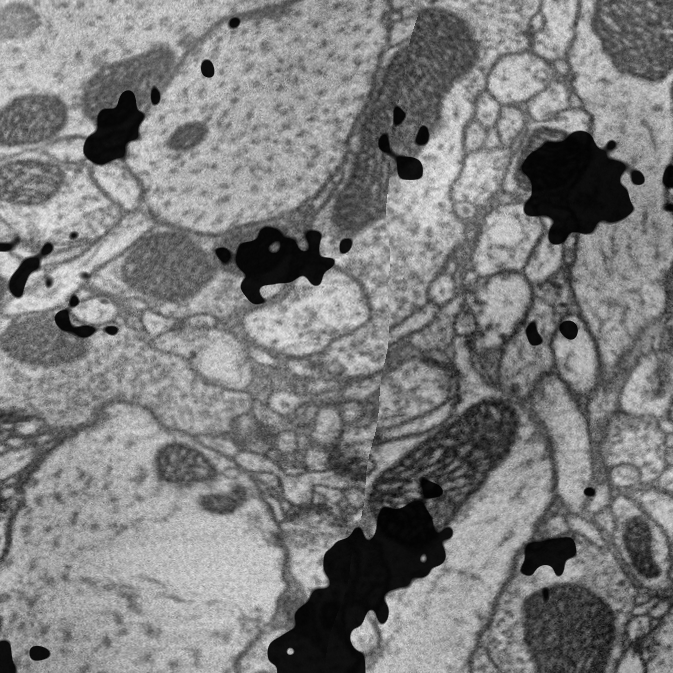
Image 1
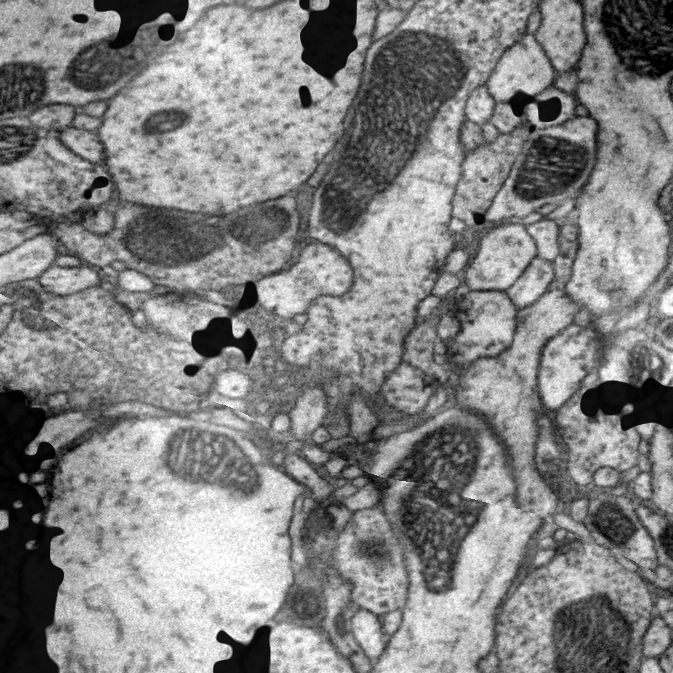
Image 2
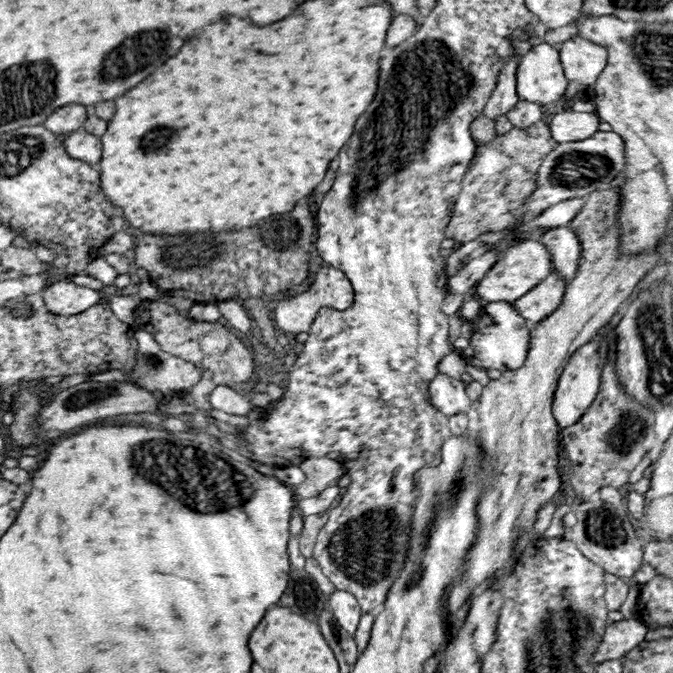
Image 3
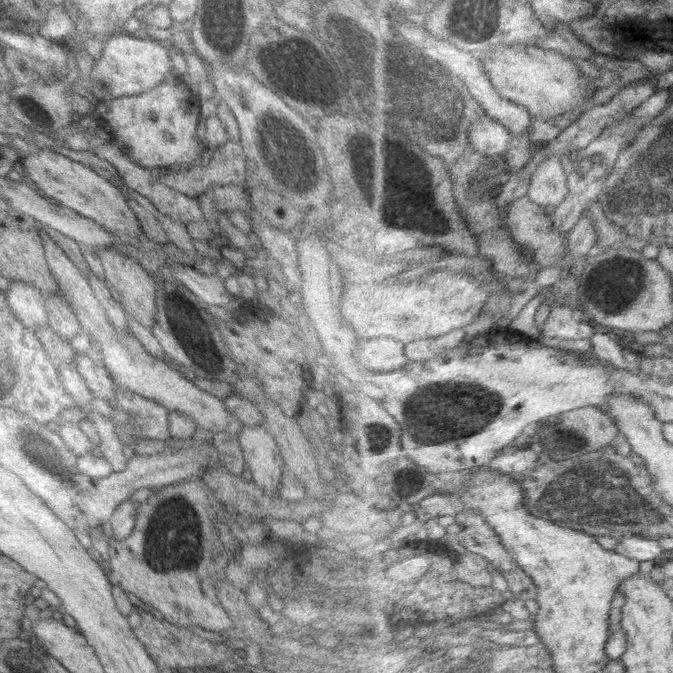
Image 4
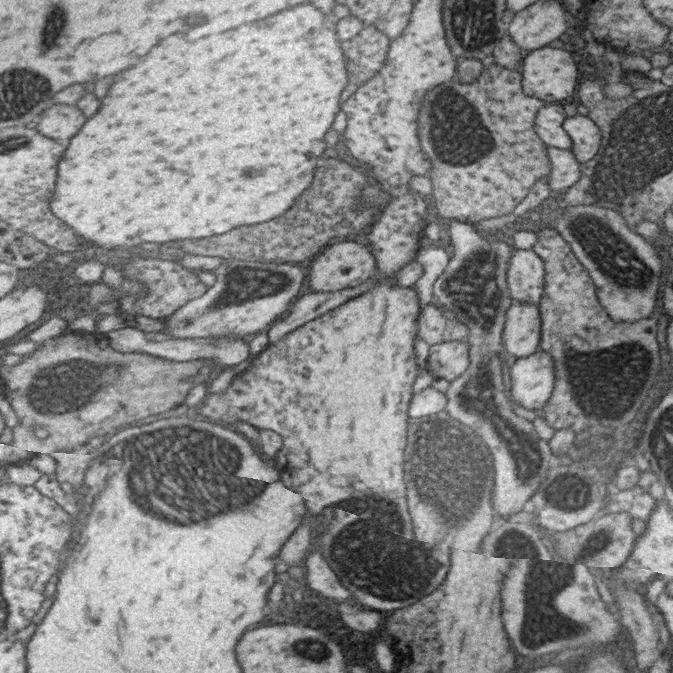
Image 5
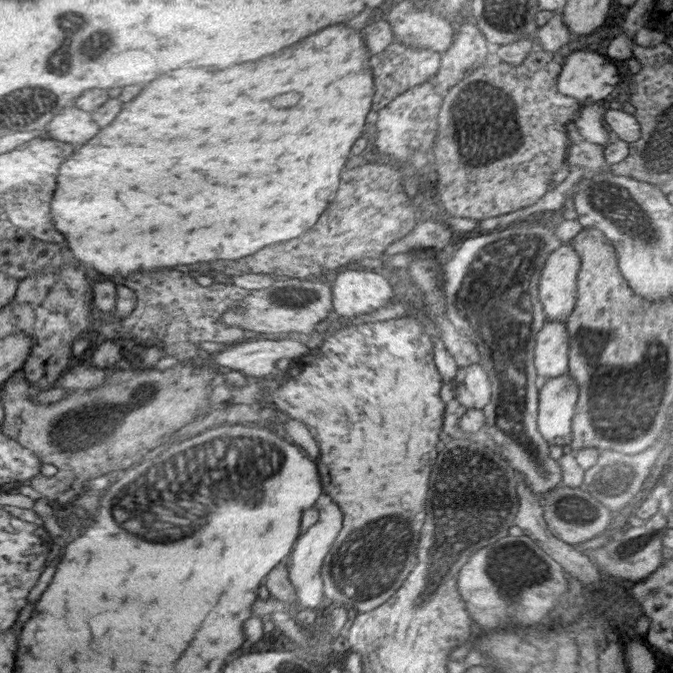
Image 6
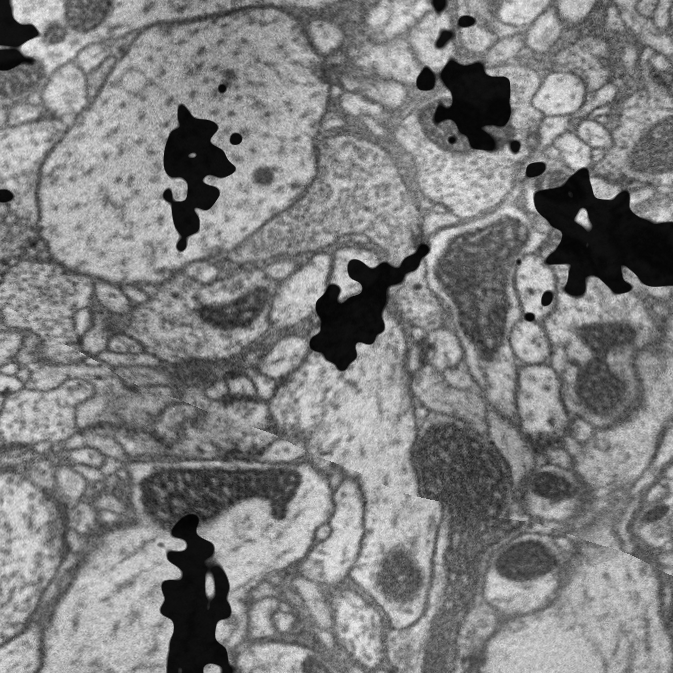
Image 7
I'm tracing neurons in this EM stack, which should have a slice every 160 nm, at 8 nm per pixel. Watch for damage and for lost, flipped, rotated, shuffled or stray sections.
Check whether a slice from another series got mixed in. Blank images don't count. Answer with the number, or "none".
4

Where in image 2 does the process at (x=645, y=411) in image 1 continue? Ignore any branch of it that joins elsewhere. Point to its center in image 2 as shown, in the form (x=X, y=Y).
(x=632, y=371)

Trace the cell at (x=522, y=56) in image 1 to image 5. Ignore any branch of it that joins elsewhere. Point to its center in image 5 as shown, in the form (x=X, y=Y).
(x=536, y=26)

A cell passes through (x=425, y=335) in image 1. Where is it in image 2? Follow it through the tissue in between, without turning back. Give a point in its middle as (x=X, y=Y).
(x=418, y=349)

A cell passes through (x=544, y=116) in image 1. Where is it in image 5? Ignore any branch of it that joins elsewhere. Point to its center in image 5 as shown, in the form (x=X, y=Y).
(x=548, y=125)

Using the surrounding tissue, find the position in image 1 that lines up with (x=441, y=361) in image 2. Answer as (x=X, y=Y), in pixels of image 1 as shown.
(x=466, y=356)

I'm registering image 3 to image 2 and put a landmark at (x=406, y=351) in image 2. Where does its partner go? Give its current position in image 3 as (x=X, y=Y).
(x=428, y=358)

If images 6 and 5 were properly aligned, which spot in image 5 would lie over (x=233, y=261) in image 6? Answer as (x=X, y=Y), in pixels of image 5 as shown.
(x=225, y=241)

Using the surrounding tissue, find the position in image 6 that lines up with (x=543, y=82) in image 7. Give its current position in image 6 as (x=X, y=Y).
(x=565, y=69)

